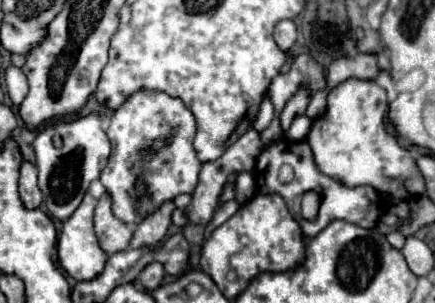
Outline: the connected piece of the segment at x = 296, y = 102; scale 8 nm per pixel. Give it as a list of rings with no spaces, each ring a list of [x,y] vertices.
[[[300,86],[300,90],[288,100],[286,108],[280,112],[280,122],[282,122],[282,130],[286,132],[292,124],[292,120],[298,116],[298,114],[304,114],[306,112],[306,106],[310,102],[312,94],[308,90],[308,86]]]

